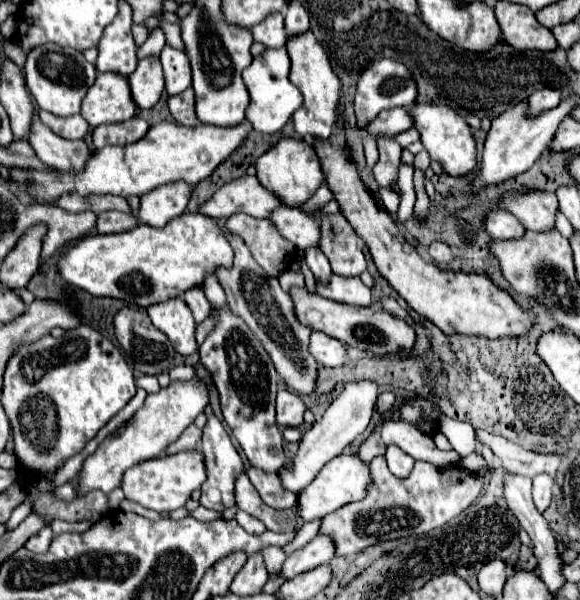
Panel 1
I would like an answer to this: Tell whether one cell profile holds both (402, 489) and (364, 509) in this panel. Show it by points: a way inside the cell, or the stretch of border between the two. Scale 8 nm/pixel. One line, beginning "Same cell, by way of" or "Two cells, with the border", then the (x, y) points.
Same cell, by way of (382, 502)

